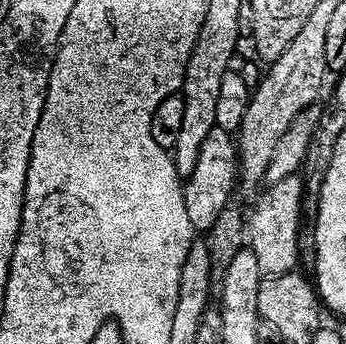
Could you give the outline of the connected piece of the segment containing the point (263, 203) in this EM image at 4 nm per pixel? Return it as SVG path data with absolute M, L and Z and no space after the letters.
M296 175L277 179L270 182L259 195L251 217L249 213L249 248L253 251L253 255L257 255L257 263L261 263L261 271L266 276L272 277L292 272L299 259L297 255L297 227L303 202L303 178Z

